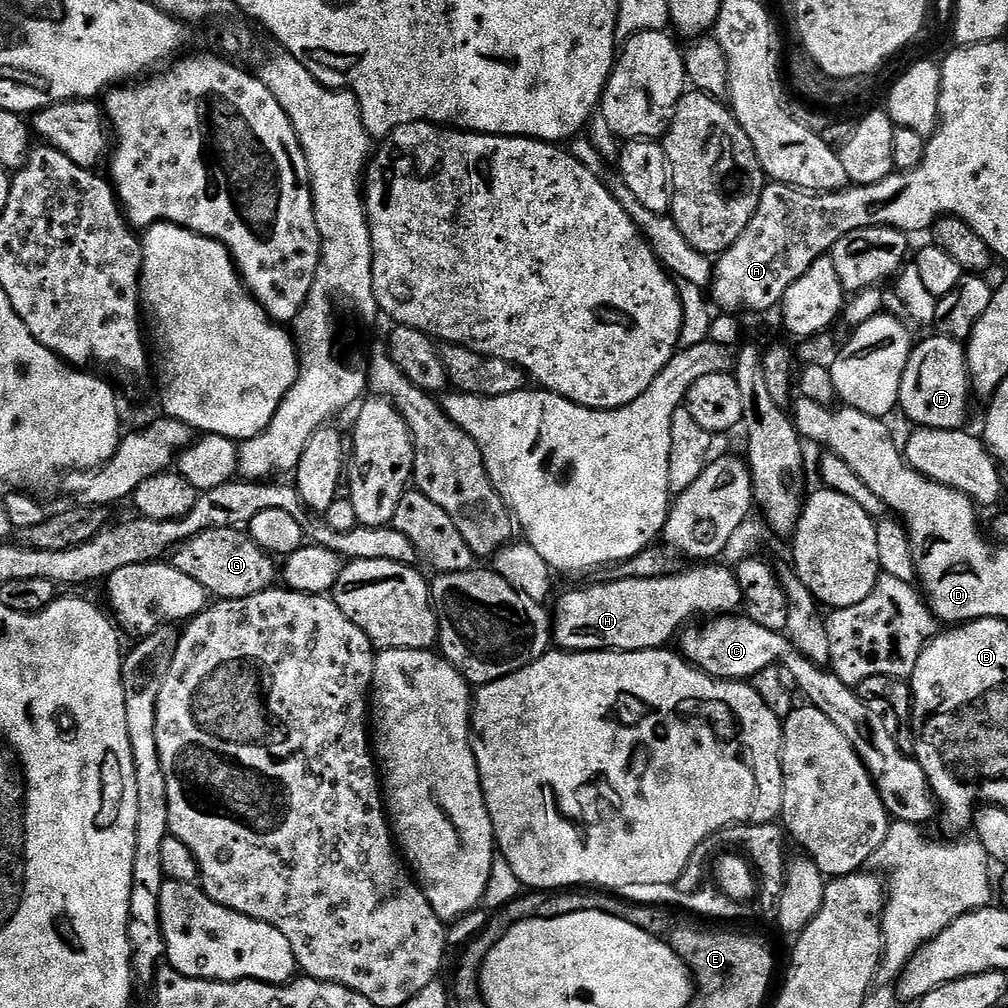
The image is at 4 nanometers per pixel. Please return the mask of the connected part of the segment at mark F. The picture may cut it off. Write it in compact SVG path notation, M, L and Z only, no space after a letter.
M933 334L913 347L902 374L899 411L905 412L916 428L954 430L964 428L968 420L968 403L974 400L972 379L968 373L968 353L965 345L948 336Z

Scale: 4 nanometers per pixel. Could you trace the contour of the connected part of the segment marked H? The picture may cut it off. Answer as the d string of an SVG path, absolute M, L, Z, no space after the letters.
M720 562L694 566L690 572L678 570L658 578L626 578L592 584L589 588L576 588L573 592L557 595L556 609L552 608L552 639L557 649L566 652L645 652L651 648L664 648L677 639L685 626L691 625L695 616L715 618L731 616L741 611L744 595L731 567L723 568Z

